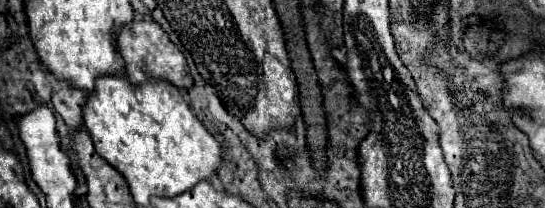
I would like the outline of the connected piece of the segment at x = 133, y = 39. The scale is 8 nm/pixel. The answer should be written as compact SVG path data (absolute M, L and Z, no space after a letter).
M133 21L133 23L123 25L117 33L117 47L125 61L125 73L129 81L143 83L149 77L157 77L157 79L165 79L173 83L175 87L183 87L183 89L193 85L183 53L171 43L167 33L163 33L163 29L159 29L159 25L155 25L153 21L151 23Z

